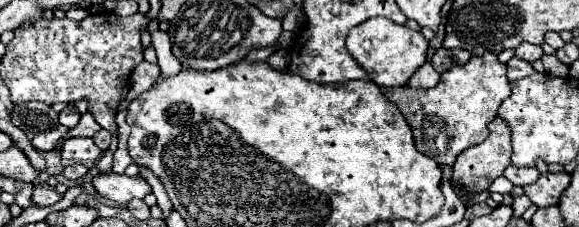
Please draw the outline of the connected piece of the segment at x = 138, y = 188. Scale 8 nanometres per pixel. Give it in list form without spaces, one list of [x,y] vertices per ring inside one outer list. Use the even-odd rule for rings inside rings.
[[[99,174],[93,178],[93,188],[99,196],[115,201],[119,205],[127,205],[133,198],[143,199],[147,190],[147,182],[143,178],[129,178],[125,174],[101,174],[99,184]]]

